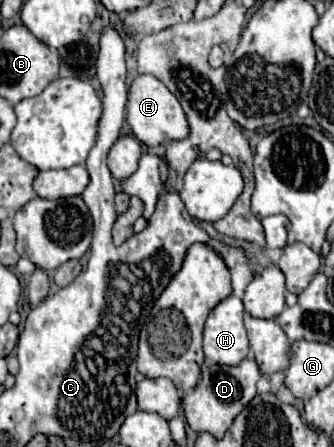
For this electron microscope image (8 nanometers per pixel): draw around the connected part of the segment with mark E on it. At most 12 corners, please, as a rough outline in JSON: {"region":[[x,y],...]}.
{"region":[[154,75],[132,81],[126,123],[148,147],[188,135],[180,101]]}

